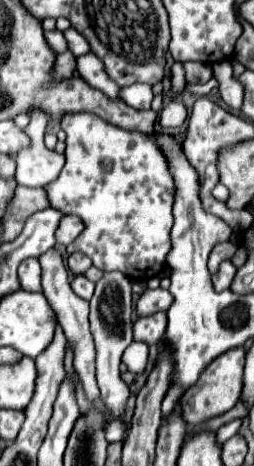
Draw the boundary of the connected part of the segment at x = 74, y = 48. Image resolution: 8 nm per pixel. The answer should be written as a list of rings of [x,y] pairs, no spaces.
[[[69,28],[63,32],[65,38],[67,38],[67,44],[69,44],[69,50],[79,56],[79,54],[85,54],[89,52],[89,42],[85,42],[85,36],[81,32],[77,32],[75,28]]]

